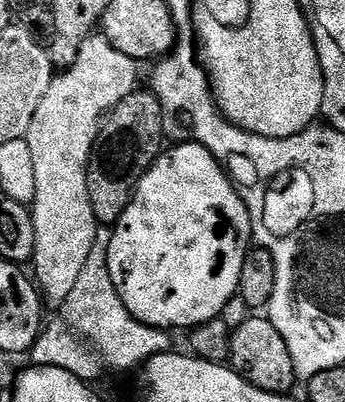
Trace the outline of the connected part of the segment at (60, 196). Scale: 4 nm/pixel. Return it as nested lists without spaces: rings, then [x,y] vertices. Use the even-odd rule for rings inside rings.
[[[96,32],[85,40],[85,44],[81,44],[81,52],[73,65],[52,77],[45,96],[41,96],[41,104],[37,104],[37,112],[33,112],[33,124],[29,124],[26,136],[37,179],[37,196],[29,207],[35,229],[33,278],[46,305],[48,302],[59,308],[69,300],[69,292],[73,292],[81,277],[81,268],[85,268],[85,260],[89,260],[89,252],[93,252],[97,223],[93,216],[93,204],[89,204],[87,165],[99,138],[99,128],[107,115],[117,104],[121,104],[121,100],[125,100],[125,96],[137,89],[138,82],[135,81],[139,78],[139,70],[140,67],[129,56],[125,56],[125,52],[117,52],[117,48],[113,48],[113,44],[109,44],[102,33]]]

